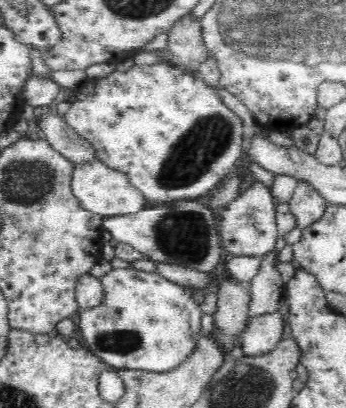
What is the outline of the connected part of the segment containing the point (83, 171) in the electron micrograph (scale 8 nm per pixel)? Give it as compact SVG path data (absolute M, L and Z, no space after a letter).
M96 159L71 163L69 192L78 201L80 208L103 218L138 212L146 203L139 192L130 186L125 174L104 166Z

